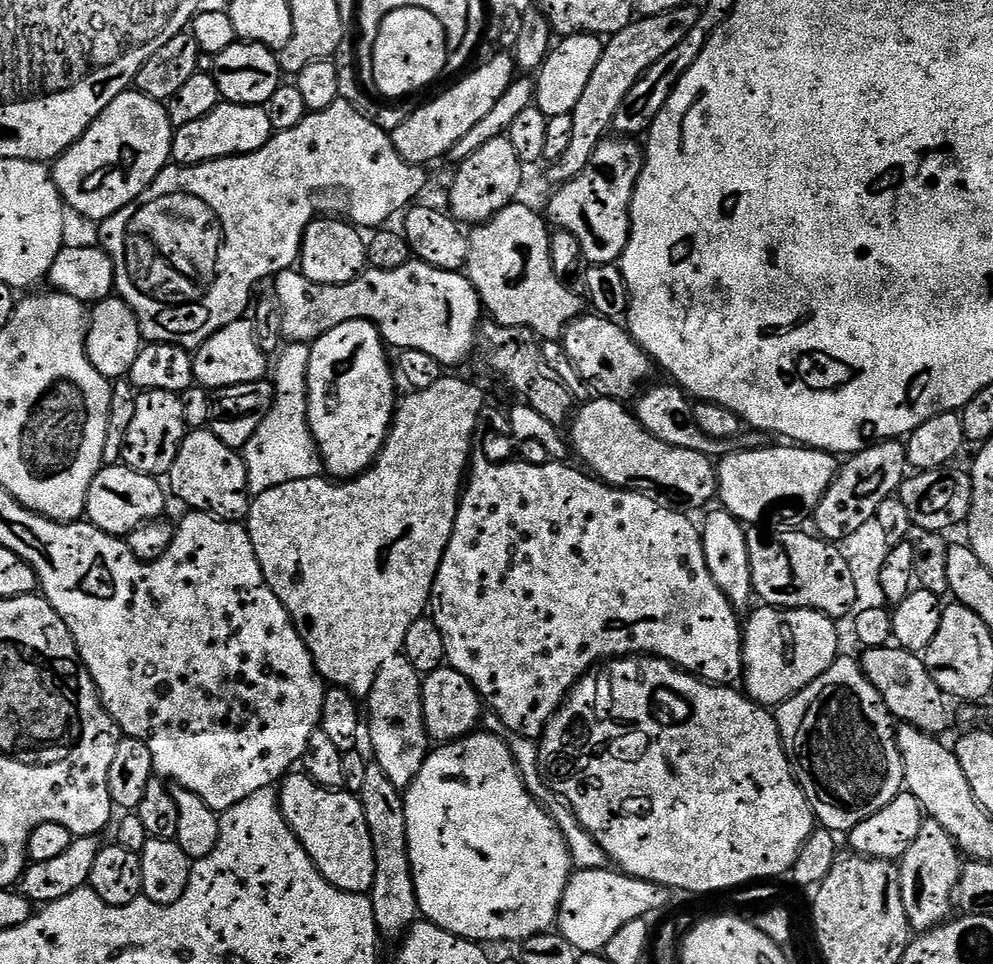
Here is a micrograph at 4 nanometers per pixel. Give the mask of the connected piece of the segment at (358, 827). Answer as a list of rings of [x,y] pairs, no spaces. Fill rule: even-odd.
[[[300,770],[284,777],[278,795],[286,822],[316,869],[338,890],[371,893],[376,878],[376,850],[359,795],[324,788]]]

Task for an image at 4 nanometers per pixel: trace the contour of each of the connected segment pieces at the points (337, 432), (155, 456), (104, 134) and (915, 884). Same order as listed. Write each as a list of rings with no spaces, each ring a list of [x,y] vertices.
[[[355,320],[342,322],[342,326],[334,326],[334,330],[317,338],[311,349],[310,362],[306,369],[308,424],[312,428],[316,447],[320,449],[323,467],[332,478],[361,476],[367,468],[376,463],[376,457],[388,441],[394,413],[398,407],[398,395],[396,396],[396,388],[392,385],[394,368],[393,365],[392,368],[388,365],[389,349],[386,341],[369,320]]]
[[[166,390],[140,392],[136,396],[134,418],[122,441],[123,463],[147,476],[163,477],[174,466],[174,458],[178,458],[185,435],[184,401],[177,393]]]
[[[135,90],[122,93],[114,98],[114,102],[110,102],[110,106],[106,106],[106,110],[81,134],[79,140],[55,161],[51,173],[56,189],[60,191],[60,199],[71,211],[73,208],[78,215],[88,220],[109,220],[118,210],[138,199],[152,185],[157,174],[169,167],[173,131],[168,109],[161,101],[152,100]]]
[[[925,819],[922,830],[918,830],[918,838],[910,842],[910,850],[906,850],[906,854],[900,857],[898,867],[902,906],[906,906],[909,929],[925,933],[940,926],[953,915],[954,897],[960,887],[962,853],[950,834],[946,834],[946,830],[942,830],[936,820]]]

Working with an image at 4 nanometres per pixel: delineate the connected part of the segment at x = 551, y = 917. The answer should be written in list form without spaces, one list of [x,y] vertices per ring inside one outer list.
[[[477,730],[471,736],[461,740],[449,740],[433,747],[424,759],[422,770],[414,778],[414,782],[403,793],[404,809],[406,810],[406,838],[408,839],[408,857],[414,878],[414,890],[418,898],[420,916],[427,923],[437,924],[442,930],[460,936],[464,940],[485,942],[484,940],[517,940],[523,941],[526,936],[548,934],[557,927],[560,906],[564,902],[564,891],[568,888],[568,880],[574,873],[572,855],[568,849],[566,838],[558,830],[558,826],[550,818],[550,814],[540,804],[537,797],[526,790],[522,782],[522,774],[516,765],[516,759],[503,739],[491,736],[488,732]]]

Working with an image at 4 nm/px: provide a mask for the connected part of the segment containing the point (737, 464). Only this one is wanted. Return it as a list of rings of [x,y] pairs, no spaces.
[[[784,446],[788,448],[750,448],[747,450],[729,451],[718,464],[718,500],[723,511],[736,517],[748,526],[759,525],[758,522],[771,508],[776,508],[780,516],[788,516],[792,511],[815,513],[818,502],[826,494],[838,471],[838,460],[833,453],[822,452],[819,448],[803,446]]]

